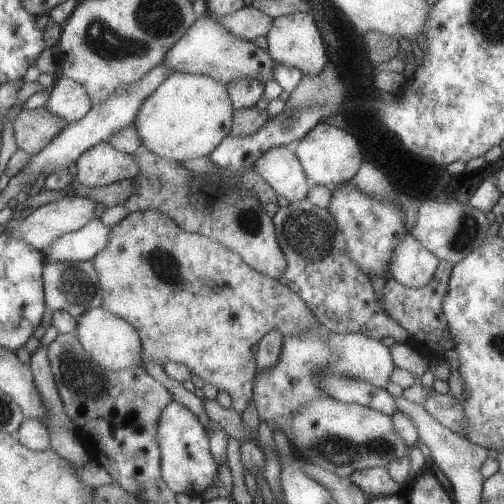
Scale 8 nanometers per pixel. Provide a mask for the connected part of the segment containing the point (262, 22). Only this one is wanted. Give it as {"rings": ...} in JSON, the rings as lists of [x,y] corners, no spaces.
{"rings":[[[250,5],[238,10],[236,14],[230,16],[216,16],[210,13],[214,20],[218,20],[226,30],[232,34],[244,38],[244,40],[254,41],[259,36],[266,36],[272,24],[272,17],[261,10],[256,10]]]}

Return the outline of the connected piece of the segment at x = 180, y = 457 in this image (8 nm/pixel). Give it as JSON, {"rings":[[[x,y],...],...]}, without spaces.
{"rings":[[[172,401],[163,408],[156,430],[156,440],[162,453],[162,478],[175,494],[182,492],[202,498],[204,491],[216,484],[218,464],[210,454],[208,431],[183,404]]]}

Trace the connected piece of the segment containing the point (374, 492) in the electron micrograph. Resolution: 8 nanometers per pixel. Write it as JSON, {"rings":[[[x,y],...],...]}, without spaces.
{"rings":[[[374,467],[353,472],[349,479],[370,498],[392,496],[404,487],[390,477],[387,468]]]}

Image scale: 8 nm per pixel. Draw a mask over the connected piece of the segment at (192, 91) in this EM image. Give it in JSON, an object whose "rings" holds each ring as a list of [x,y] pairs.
{"rings":[[[175,72],[146,96],[133,123],[142,148],[175,163],[183,163],[191,158],[208,157],[216,150],[218,144],[230,135],[234,110],[227,86],[204,74]]]}

